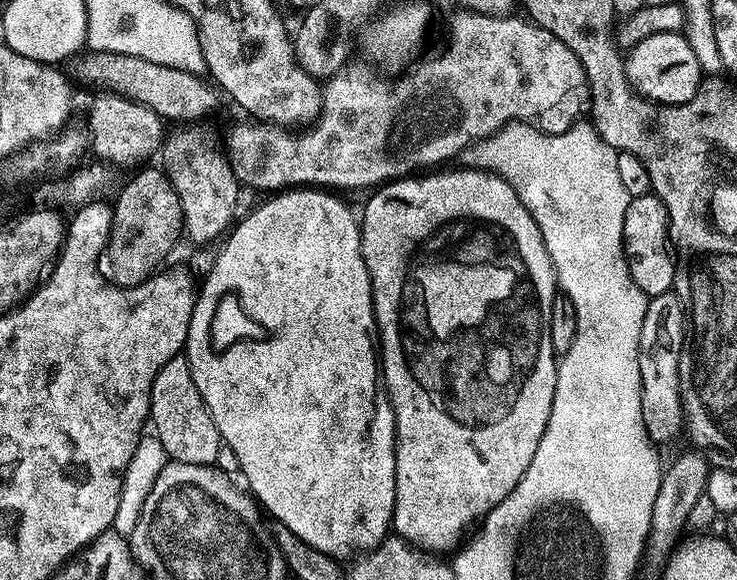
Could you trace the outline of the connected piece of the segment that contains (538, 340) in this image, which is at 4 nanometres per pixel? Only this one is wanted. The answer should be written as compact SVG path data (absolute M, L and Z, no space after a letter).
M456 166L453 172L440 171L444 170L413 174L377 187L364 204L364 216L362 212L358 220L360 253L372 283L382 384L392 401L396 419L396 501L392 528L395 535L433 554L444 554L447 548L455 549L461 543L460 535L472 523L475 525L487 516L491 508L518 486L522 474L526 474L530 462L534 462L534 450L538 450L538 442L542 442L542 434L550 422L558 367L550 346L550 310L558 294L556 271L530 210L526 210L513 188L493 172L467 166Z

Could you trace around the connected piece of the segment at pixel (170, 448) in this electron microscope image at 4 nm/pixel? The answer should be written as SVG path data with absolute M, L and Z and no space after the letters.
M187 355L170 358L170 362L158 370L152 387L150 424L156 427L153 428L154 435L162 442L162 450L166 450L169 461L185 466L215 465L222 441L202 394L198 394L198 386L194 386Z

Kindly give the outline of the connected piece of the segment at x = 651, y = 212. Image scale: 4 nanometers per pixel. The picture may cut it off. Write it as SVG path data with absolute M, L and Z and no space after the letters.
M656 195L634 196L629 199L624 219L624 256L628 260L628 269L634 282L638 282L645 296L651 298L673 291L676 282L676 261L674 249L668 239L668 211Z

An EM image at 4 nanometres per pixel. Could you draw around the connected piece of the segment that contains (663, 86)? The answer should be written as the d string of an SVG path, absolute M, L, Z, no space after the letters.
M679 32L650 34L632 47L624 61L624 69L635 91L657 104L681 104L694 98L700 88L702 73L700 60L686 37Z

